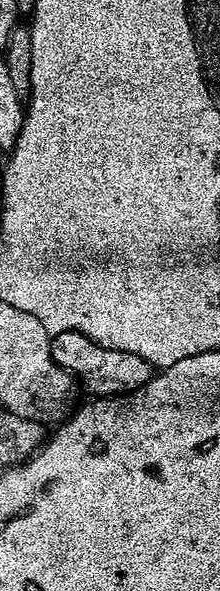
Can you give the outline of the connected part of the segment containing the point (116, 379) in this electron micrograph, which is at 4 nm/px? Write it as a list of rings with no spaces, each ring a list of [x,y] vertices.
[[[67,331],[51,336],[52,356],[60,367],[70,372],[77,380],[84,382],[84,387],[96,397],[125,395],[142,389],[152,379],[152,364],[138,357],[138,353],[122,353],[118,349],[106,349],[90,337],[77,331]]]

